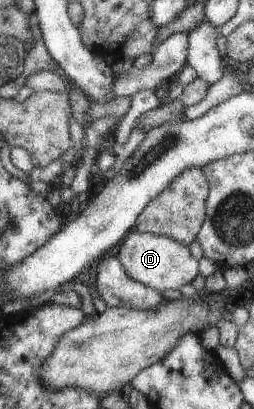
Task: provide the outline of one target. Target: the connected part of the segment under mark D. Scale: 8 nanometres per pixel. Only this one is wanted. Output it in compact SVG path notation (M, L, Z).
M131 229L120 244L116 256L127 276L159 292L168 289L177 290L179 286L191 282L197 276L197 260L189 254L187 246L166 236L140 233Z

